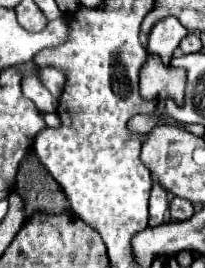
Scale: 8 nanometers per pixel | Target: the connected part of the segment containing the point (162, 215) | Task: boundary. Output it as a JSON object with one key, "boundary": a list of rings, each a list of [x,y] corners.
{"boundary":[[[156,182],[150,192],[148,212],[150,212],[150,226],[156,226],[156,224],[162,224],[168,220],[168,194]]]}

